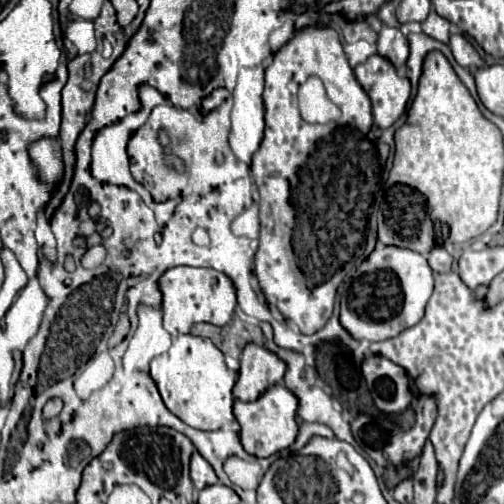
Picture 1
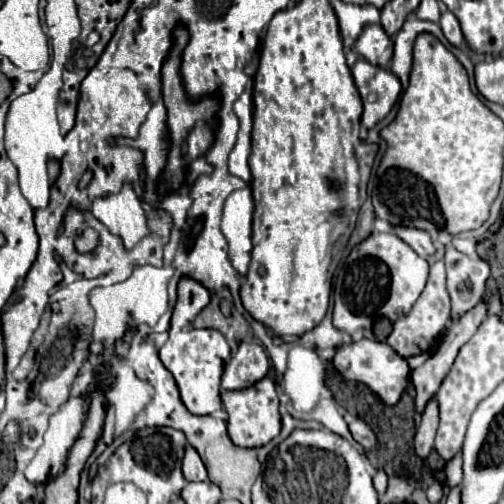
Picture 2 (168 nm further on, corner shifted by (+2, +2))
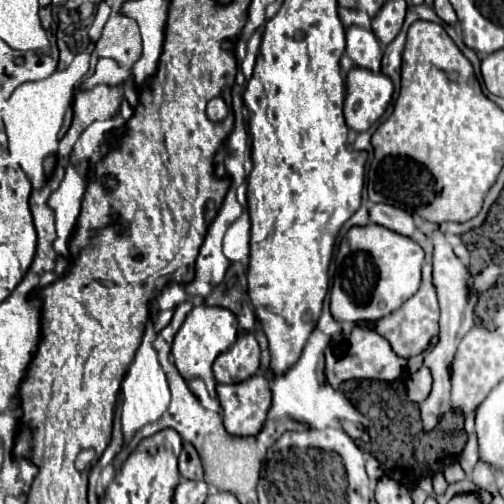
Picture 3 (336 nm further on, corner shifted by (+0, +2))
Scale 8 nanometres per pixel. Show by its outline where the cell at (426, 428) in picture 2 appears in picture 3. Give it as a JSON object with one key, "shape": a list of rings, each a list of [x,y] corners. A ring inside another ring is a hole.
{"shape":[[[441,232],[433,234],[433,284],[435,284],[435,292],[441,304],[441,320],[439,320],[439,342],[427,352],[425,356],[425,366],[429,366],[431,374],[433,374],[433,388],[431,394],[427,396],[427,400],[421,404],[421,418],[423,418],[423,428],[427,432],[431,432],[441,416],[451,410],[451,382],[449,382],[449,366],[453,362],[455,350],[461,342],[461,338],[475,326],[475,302],[477,296],[485,290],[489,290],[495,280],[499,276],[499,268],[497,266],[489,266],[485,268],[479,276],[471,276],[467,266],[453,254],[449,242],[443,238]]]}

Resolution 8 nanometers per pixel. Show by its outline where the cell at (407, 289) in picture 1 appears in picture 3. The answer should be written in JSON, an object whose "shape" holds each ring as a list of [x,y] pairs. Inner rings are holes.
{"shape":[[[371,222],[353,226],[335,254],[335,274],[329,294],[333,318],[339,322],[375,322],[391,314],[419,290],[423,258],[423,248],[409,236],[399,236],[399,232]]]}

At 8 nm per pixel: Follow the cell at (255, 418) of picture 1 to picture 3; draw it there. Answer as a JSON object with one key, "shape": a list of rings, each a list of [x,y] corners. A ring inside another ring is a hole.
{"shape":[[[261,374],[239,384],[217,384],[217,398],[223,408],[223,424],[233,436],[257,434],[271,406],[271,390]]]}

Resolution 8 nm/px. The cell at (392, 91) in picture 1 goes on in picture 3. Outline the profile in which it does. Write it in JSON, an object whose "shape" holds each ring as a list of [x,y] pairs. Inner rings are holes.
{"shape":[[[351,68],[347,74],[347,80],[345,80],[345,106],[343,106],[347,126],[355,132],[369,130],[369,126],[373,122],[377,122],[383,116],[383,112],[387,110],[391,96],[393,96],[393,82],[385,74],[381,74],[381,72],[375,74],[365,68]]]}

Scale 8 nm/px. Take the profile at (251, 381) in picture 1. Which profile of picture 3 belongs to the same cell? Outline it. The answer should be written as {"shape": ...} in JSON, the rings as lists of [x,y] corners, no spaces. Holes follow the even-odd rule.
{"shape":[[[243,332],[235,344],[213,362],[213,376],[219,384],[237,384],[257,374],[261,368],[261,350],[253,332]]]}

